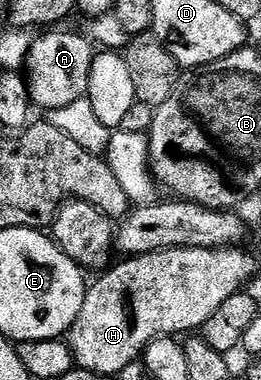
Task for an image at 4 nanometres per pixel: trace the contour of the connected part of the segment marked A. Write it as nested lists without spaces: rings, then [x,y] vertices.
[[[45,31],[42,37],[33,37],[33,46],[25,58],[23,66],[27,74],[29,99],[34,106],[44,111],[65,109],[69,104],[86,96],[88,77],[95,56],[95,45],[88,36],[80,37],[77,33],[57,33],[61,31]]]

